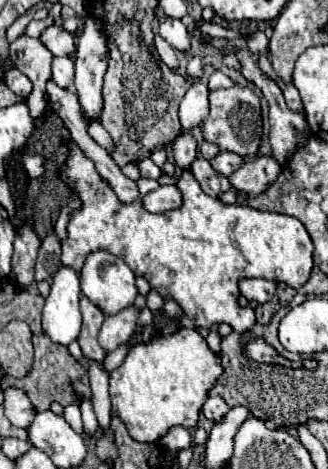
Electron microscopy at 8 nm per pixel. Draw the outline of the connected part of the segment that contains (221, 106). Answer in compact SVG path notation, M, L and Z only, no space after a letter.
M234 84L232 88L220 88L210 92L210 114L204 120L204 140L220 146L222 150L234 152L242 158L256 156L262 140L262 114L260 98L246 86Z

